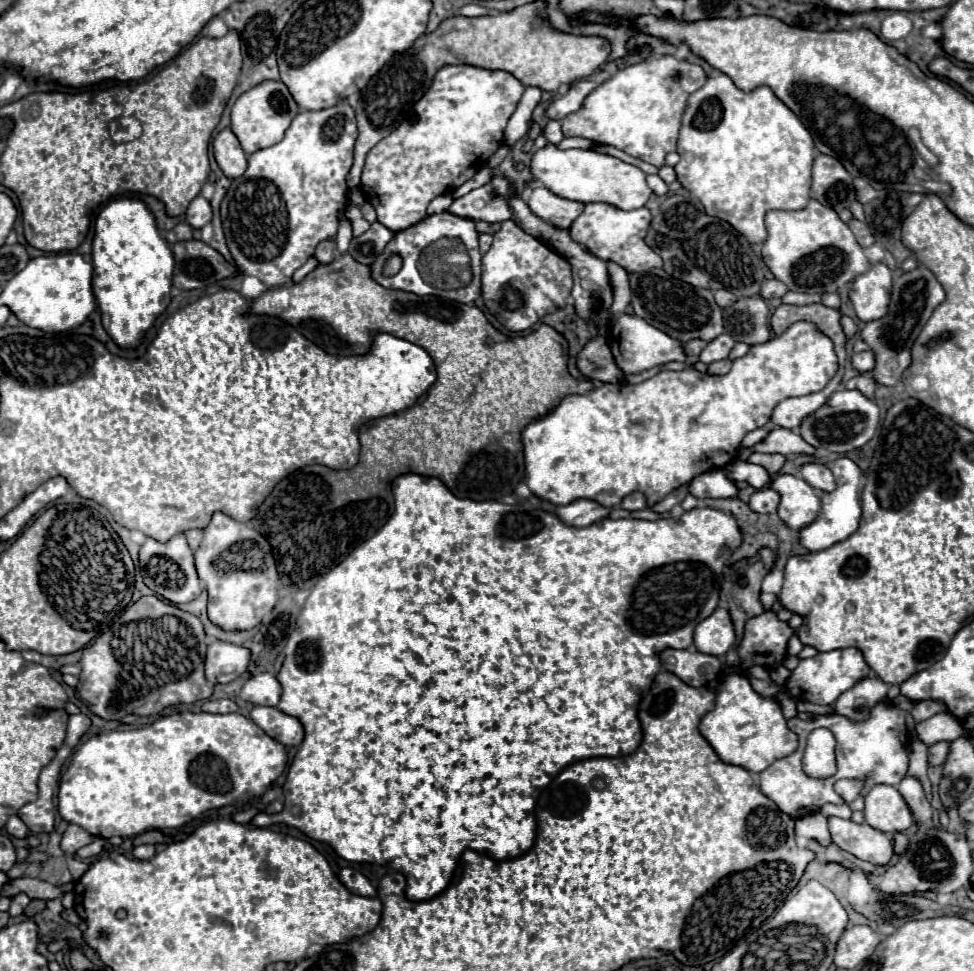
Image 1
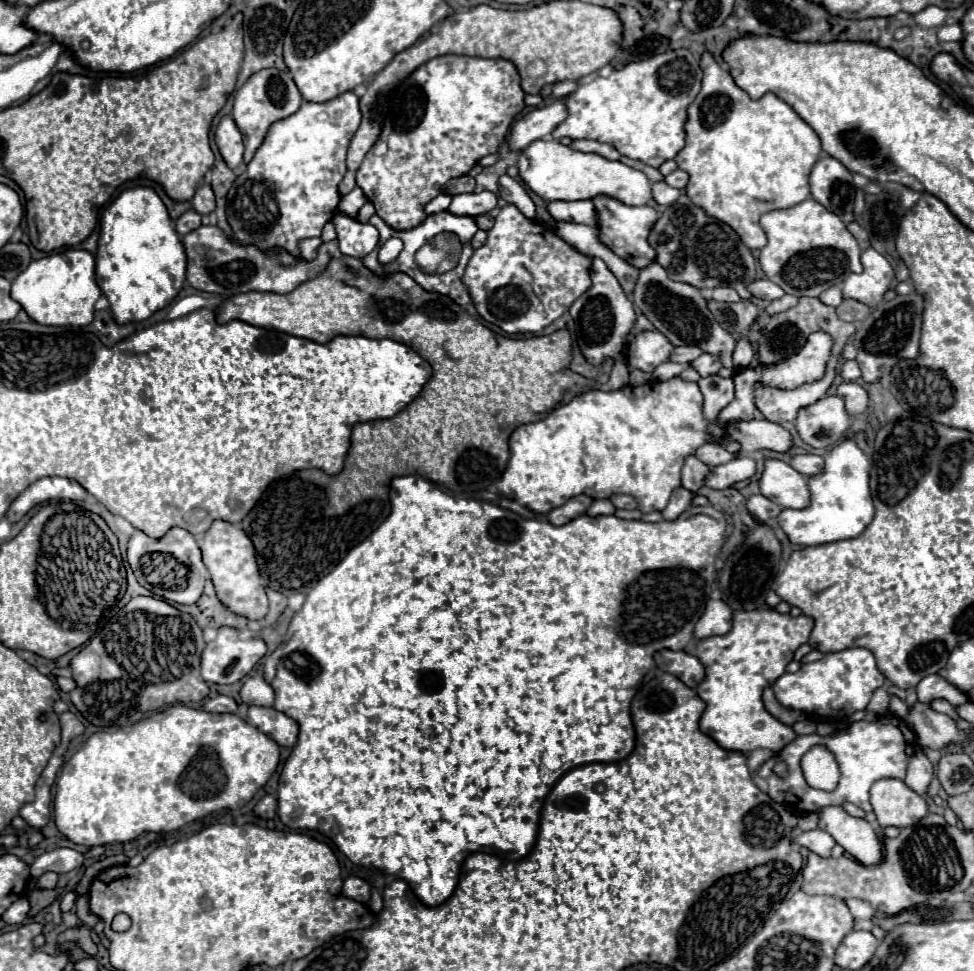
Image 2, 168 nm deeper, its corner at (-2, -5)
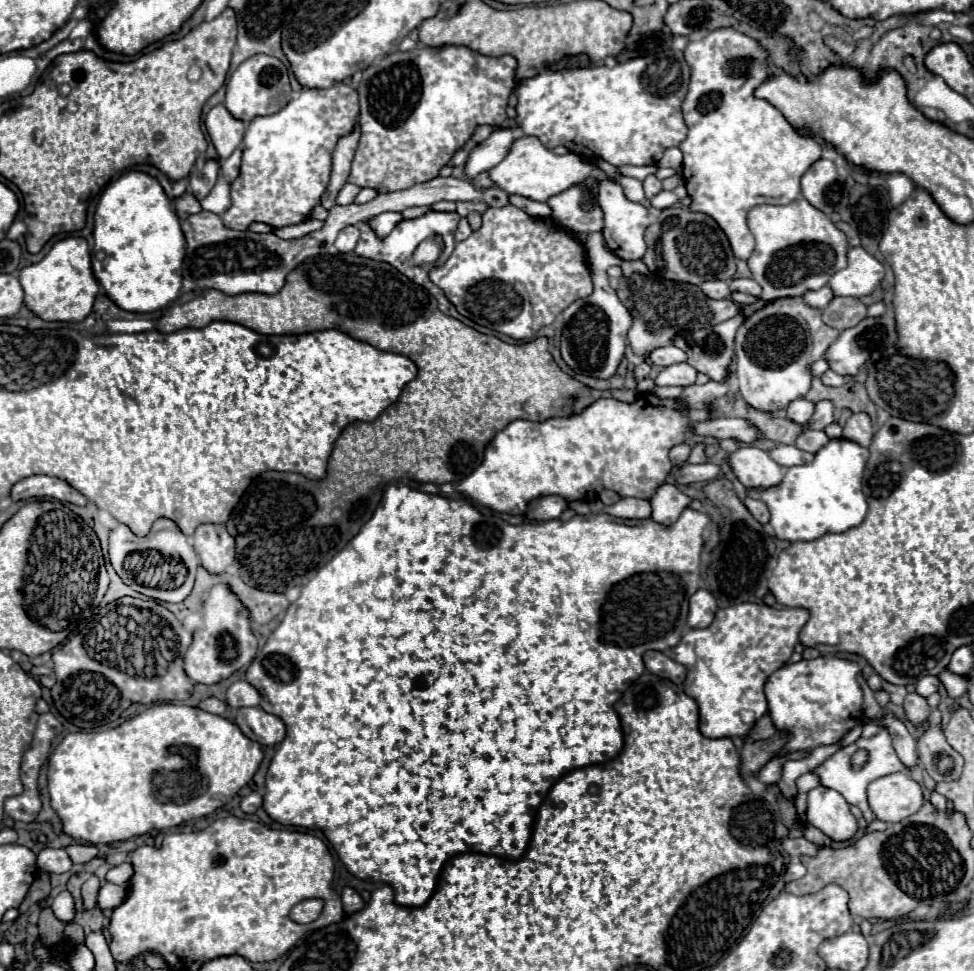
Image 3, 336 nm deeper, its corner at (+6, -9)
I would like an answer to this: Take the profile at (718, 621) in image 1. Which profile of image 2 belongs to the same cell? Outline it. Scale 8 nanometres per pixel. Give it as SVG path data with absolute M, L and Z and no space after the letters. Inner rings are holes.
M709 601L703 617L695 625L695 639L707 639L713 635L725 635L733 623L733 611L723 601Z

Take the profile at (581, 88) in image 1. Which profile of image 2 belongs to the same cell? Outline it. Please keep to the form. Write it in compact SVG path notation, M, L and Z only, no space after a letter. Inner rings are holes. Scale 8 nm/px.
M559 97L549 105L543 105L541 109L533 109L527 115L523 115L519 121L513 123L511 129L511 139L509 139L509 147L511 149L525 149L529 143L541 139L543 135L551 133L557 125L561 125L565 121L567 115L567 107L565 107L565 99L567 97Z

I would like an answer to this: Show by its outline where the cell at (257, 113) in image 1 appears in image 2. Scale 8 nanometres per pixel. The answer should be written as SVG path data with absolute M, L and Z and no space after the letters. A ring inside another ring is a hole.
M261 69L259 73L255 73L247 79L247 83L235 95L233 113L231 113L233 121L237 123L237 127L243 135L243 143L245 143L243 159L245 159L245 163L251 161L257 147L261 147L261 143L265 141L265 135L267 135L269 127L273 123L277 123L277 119L285 119L285 117L293 115L295 111L299 111L301 103L303 103L303 97L301 97L299 89L295 87L291 75L287 71Z

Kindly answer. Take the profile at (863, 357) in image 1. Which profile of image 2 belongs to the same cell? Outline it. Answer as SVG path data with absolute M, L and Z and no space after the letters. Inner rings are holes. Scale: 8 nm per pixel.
M853 359L853 361L845 361L843 369L841 369L841 375L845 381L857 381L861 377L861 369L859 369L859 363Z

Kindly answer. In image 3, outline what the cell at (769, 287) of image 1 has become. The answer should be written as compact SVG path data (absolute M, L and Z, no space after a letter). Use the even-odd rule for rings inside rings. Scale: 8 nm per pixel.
M731 279L729 281L729 289L731 291L743 291L743 293L749 293L749 295L755 295L755 297L761 297L761 287L753 279Z

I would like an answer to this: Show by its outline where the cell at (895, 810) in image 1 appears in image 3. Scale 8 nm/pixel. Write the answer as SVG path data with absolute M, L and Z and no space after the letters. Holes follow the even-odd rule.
M907 771L875 779L867 787L867 795L871 811L887 823L897 823L923 805L923 791Z

